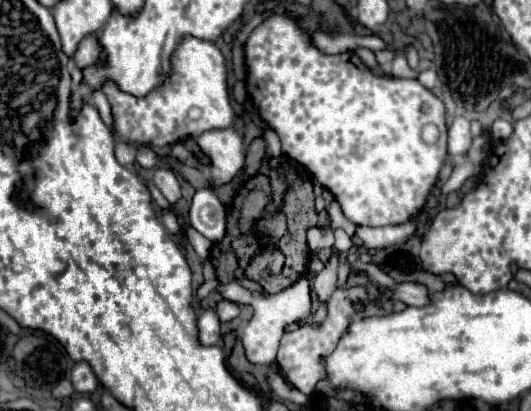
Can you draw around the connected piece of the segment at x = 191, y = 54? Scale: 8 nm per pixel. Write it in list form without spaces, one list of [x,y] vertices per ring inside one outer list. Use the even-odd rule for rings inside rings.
[[[184,37],[182,43],[178,45],[178,49],[172,55],[172,75],[156,91],[138,99],[134,95],[122,93],[114,83],[104,85],[102,91],[106,93],[110,107],[112,107],[112,115],[114,115],[114,129],[112,131],[114,131],[116,141],[140,143],[140,145],[150,145],[150,147],[164,147],[164,145],[172,145],[176,141],[182,141],[186,137],[196,139],[202,133],[212,131],[212,129],[232,127],[236,113],[230,105],[230,93],[228,93],[228,81],[226,79],[228,79],[228,71],[226,71],[224,55],[220,53],[220,49],[210,41],[202,41],[202,39],[196,39],[196,37]]]

